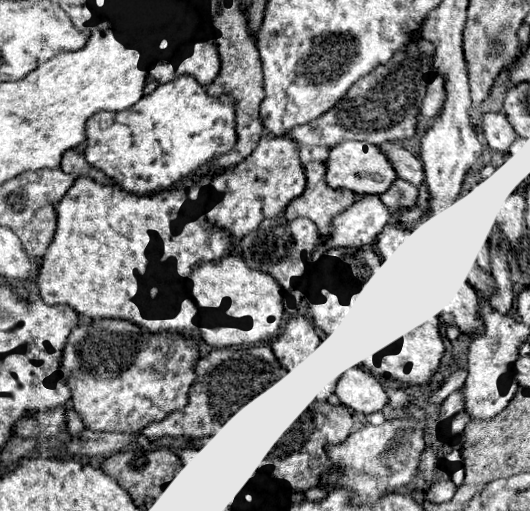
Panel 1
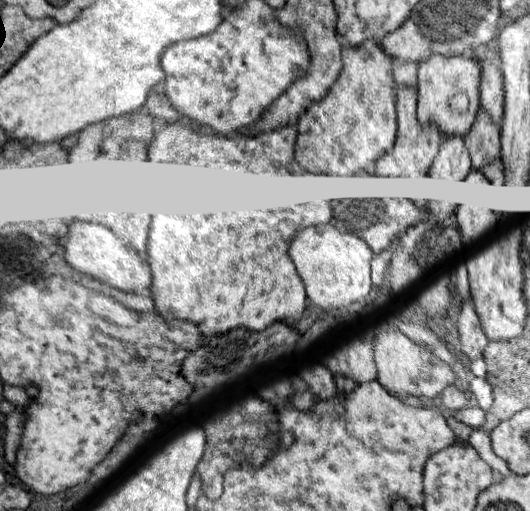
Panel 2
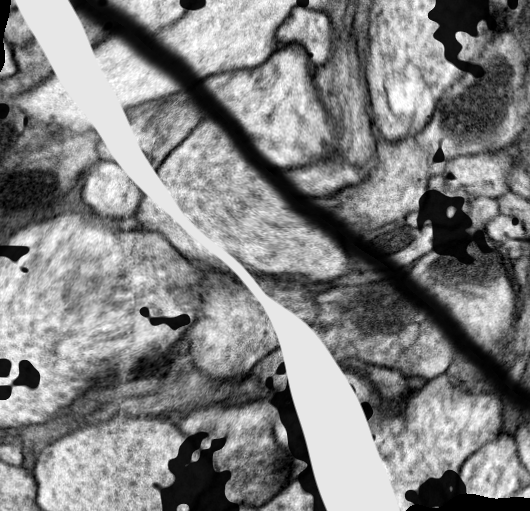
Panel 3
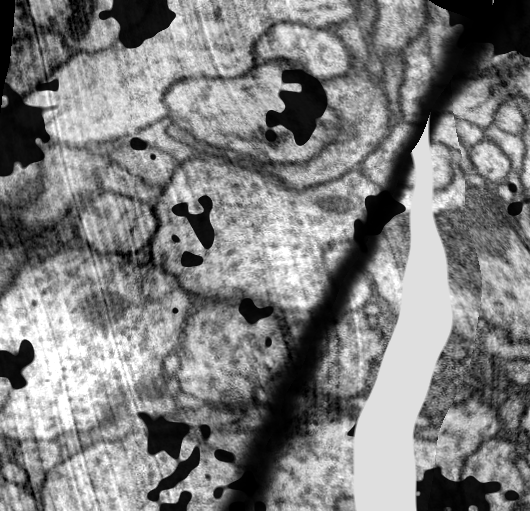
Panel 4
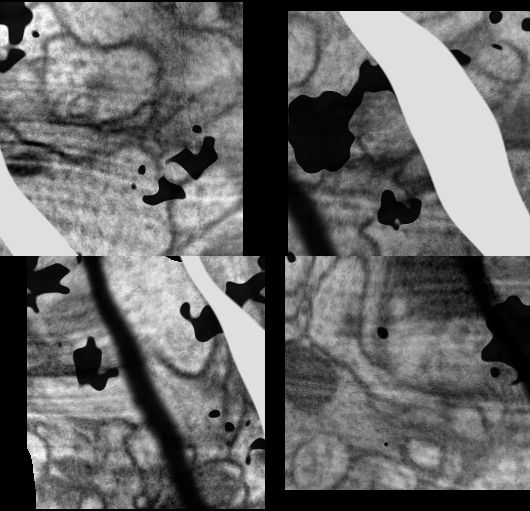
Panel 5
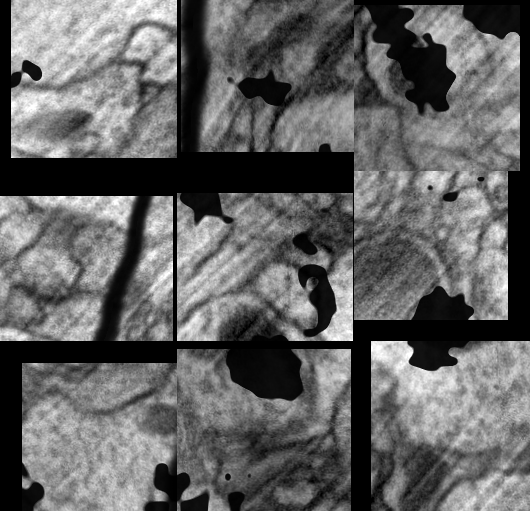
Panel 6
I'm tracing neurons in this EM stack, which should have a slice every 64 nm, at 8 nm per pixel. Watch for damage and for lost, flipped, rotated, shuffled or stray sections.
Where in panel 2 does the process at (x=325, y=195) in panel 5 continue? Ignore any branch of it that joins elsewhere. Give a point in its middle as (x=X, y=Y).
(x=234, y=434)

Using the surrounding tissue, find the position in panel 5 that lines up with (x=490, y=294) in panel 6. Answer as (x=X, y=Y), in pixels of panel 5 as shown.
(x=342, y=318)

